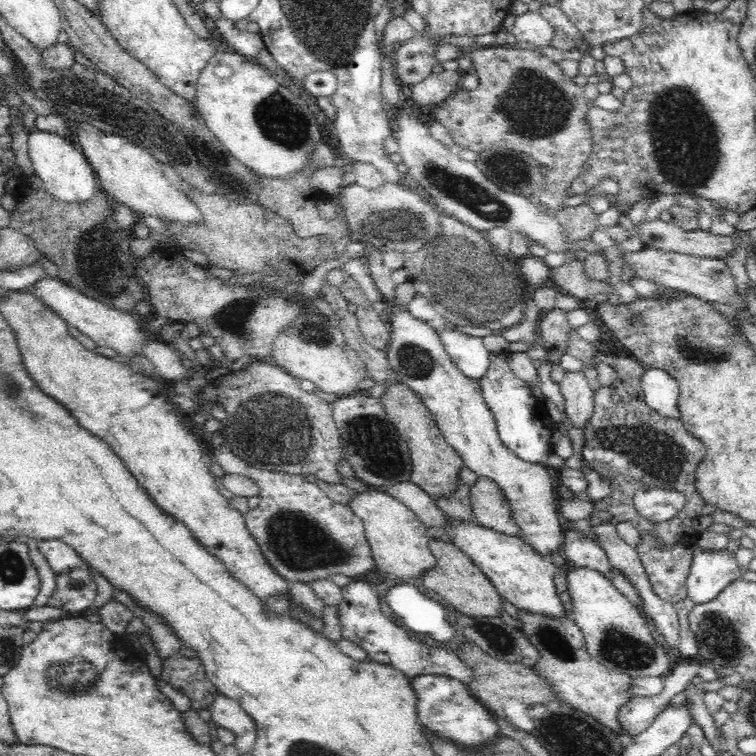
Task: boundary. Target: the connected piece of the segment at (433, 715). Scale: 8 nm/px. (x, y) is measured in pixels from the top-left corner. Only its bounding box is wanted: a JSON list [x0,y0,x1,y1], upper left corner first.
[411,674,500,747]

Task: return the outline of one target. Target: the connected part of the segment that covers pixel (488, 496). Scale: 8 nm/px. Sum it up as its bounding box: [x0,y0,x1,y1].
[470,477,517,536]

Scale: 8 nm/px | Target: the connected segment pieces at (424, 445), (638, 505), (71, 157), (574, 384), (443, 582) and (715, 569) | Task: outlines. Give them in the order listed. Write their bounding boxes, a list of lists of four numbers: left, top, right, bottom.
[[380,384,465,499],[634,487,688,525],[28,131,100,204],[559,371,595,430],[419,537,503,618],[687,544,743,605]]

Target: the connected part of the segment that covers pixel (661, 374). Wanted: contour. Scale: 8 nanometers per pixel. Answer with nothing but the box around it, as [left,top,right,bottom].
[639,367,681,418]

